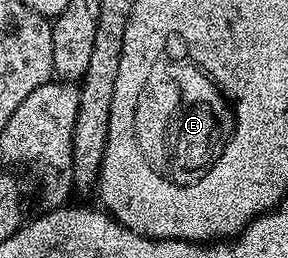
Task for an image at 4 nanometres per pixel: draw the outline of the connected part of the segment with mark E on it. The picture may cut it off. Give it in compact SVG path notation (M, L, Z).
M183 72L183 96L179 96L179 108L171 112L167 136L163 136L163 180L171 176L171 188L199 188L215 172L215 164L223 160L227 148L231 148L235 132L239 132L239 103L236 96L231 96L231 88L225 87L215 72Z

